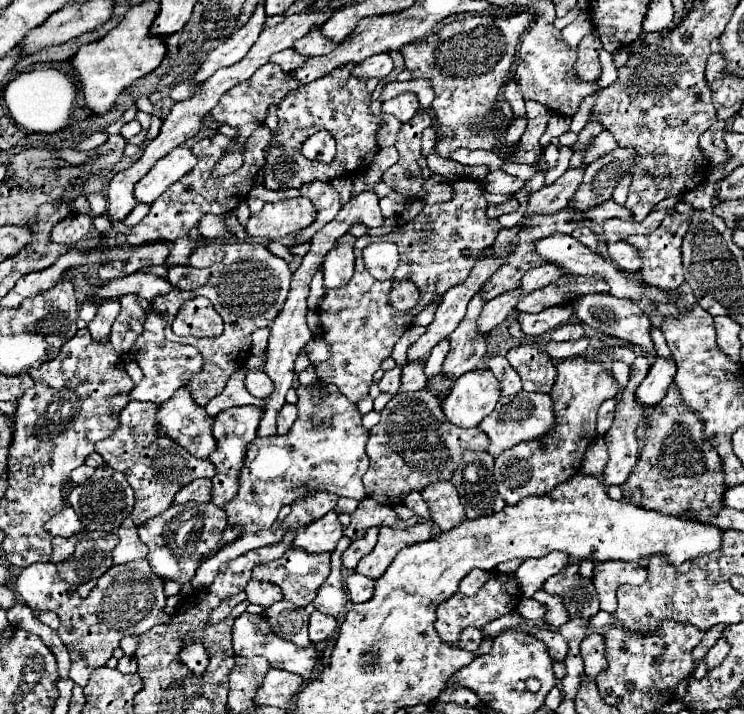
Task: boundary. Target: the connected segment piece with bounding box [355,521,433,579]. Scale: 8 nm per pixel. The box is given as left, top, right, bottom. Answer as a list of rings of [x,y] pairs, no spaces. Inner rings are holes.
[[[429,521],[415,523],[415,525],[407,527],[407,529],[389,529],[389,527],[383,527],[379,531],[377,545],[373,547],[373,551],[369,555],[365,555],[359,561],[355,571],[359,575],[367,575],[371,579],[381,577],[401,549],[411,547],[415,543],[429,541],[431,539],[431,529],[433,527],[431,527]]]

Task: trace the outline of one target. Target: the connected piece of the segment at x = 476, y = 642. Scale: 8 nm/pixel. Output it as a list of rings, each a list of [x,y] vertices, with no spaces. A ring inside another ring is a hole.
[[[465,629],[465,633],[461,633],[459,647],[461,649],[479,649],[481,641],[483,641],[483,633],[479,629]]]

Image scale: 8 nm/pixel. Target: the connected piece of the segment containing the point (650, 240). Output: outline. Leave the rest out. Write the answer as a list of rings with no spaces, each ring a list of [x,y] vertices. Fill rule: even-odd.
[[[667,213],[663,223],[649,235],[629,235],[629,237],[623,237],[623,241],[635,245],[641,253],[641,261],[643,261],[643,267],[641,267],[641,281],[643,283],[649,283],[649,285],[655,285],[655,287],[661,287],[665,291],[673,291],[677,289],[685,279],[683,279],[683,263],[681,263],[681,243],[683,243],[683,237],[689,229],[689,215],[679,215],[679,213]]]

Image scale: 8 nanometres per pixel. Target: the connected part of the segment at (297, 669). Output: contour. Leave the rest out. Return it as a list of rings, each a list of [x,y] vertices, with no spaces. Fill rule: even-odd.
[[[241,613],[237,619],[235,619],[235,625],[233,625],[233,649],[237,655],[241,657],[255,657],[255,655],[261,655],[265,657],[271,667],[275,669],[285,669],[285,671],[291,671],[295,675],[301,675],[305,679],[309,679],[311,671],[313,671],[313,665],[315,665],[315,647],[307,647],[307,649],[301,649],[297,645],[293,645],[291,641],[285,641],[281,637],[277,637],[263,615],[251,615],[251,613]]]

